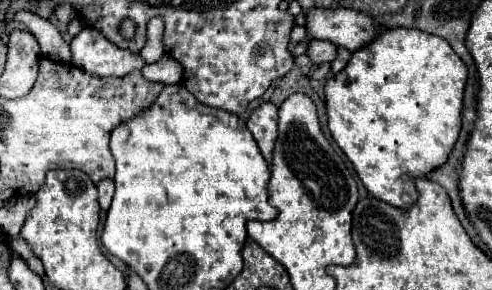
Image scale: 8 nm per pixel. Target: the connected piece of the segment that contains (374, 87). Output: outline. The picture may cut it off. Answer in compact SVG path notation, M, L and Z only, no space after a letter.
M384 29L372 43L352 55L344 71L328 79L326 109L330 133L376 199L398 209L410 209L418 201L414 181L444 165L458 141L466 81L468 69L446 41L414 29Z

